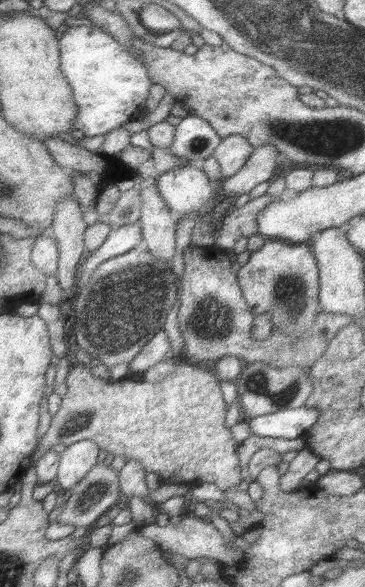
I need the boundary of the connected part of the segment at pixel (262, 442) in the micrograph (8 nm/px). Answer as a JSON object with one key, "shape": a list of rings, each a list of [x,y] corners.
{"shape":[[[251,435],[247,439],[243,439],[239,445],[237,445],[237,457],[239,457],[239,469],[241,471],[247,471],[247,463],[249,459],[255,455],[255,451],[259,449],[275,449],[277,453],[285,455],[289,451],[301,451],[305,449],[305,441],[303,437],[297,437],[297,439],[275,439],[275,437],[259,437],[259,435]]]}

